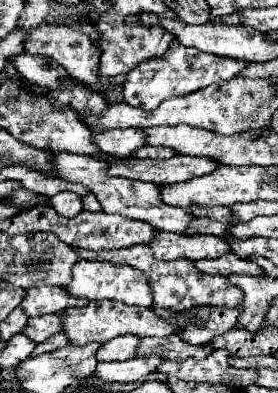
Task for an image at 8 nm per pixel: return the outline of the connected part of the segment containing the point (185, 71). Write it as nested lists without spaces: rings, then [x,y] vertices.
[[[174,40],[164,56],[150,58],[126,74],[124,102],[148,112],[148,110],[158,108],[158,104],[166,98],[186,96],[186,94],[192,94],[210,84],[220,84],[220,82],[238,78],[246,66],[248,66],[246,60],[234,60],[234,58],[198,52],[196,48],[186,48],[186,46],[178,44],[178,40]]]

